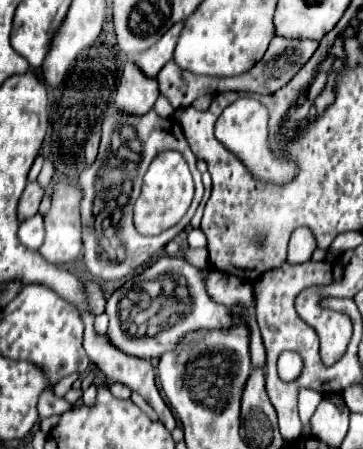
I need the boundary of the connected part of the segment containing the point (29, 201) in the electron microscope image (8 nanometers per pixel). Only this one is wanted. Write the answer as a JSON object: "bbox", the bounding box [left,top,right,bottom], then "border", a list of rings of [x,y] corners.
{"bbox":[18,180,42,220],"border":[[[38,180],[34,182],[28,182],[22,198],[20,198],[20,204],[18,204],[18,220],[24,220],[24,218],[30,218],[38,212],[38,206],[40,206],[40,196],[42,196],[42,186],[38,184]]]}

